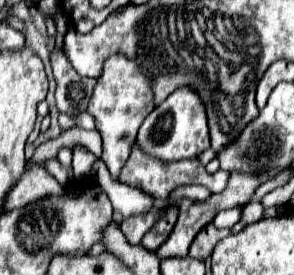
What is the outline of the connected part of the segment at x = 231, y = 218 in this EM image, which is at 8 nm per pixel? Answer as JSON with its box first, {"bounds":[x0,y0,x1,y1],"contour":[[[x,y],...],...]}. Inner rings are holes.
{"bounds":[212,208,240,230],"contour":[[[230,208],[230,210],[220,210],[216,216],[214,216],[214,220],[212,220],[212,224],[216,226],[216,228],[226,228],[226,230],[230,230],[238,220],[240,220],[240,208]]]}

